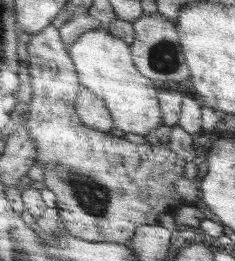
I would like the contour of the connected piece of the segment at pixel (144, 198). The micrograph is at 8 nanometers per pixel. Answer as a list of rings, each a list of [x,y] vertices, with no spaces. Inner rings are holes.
[[[53,24],[31,36],[26,50],[33,97],[23,117],[29,136],[37,146],[35,164],[43,170],[45,187],[57,197],[56,209],[59,210],[66,231],[90,242],[126,243],[138,227],[159,223],[157,217],[161,213],[171,214],[174,209],[183,206],[196,207],[197,199],[187,201],[174,188],[175,182],[185,176],[186,162],[167,147],[165,139],[157,145],[149,142],[136,145],[122,138],[121,133],[99,131],[80,120],[74,103],[81,85],[67,48],[59,36],[58,28]]]

